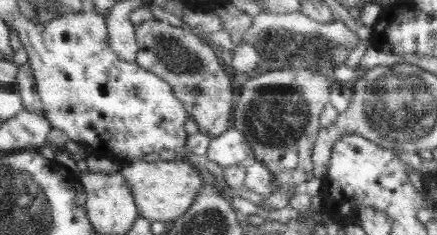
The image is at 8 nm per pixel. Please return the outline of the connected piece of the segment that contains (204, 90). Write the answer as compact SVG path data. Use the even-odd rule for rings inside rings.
M155 18L137 25L135 37L139 47L136 63L163 78L172 87L187 114L199 127L203 127L212 138L232 128L233 100L237 90L231 84L232 78L223 70L219 51L214 45L186 28L176 28Z

